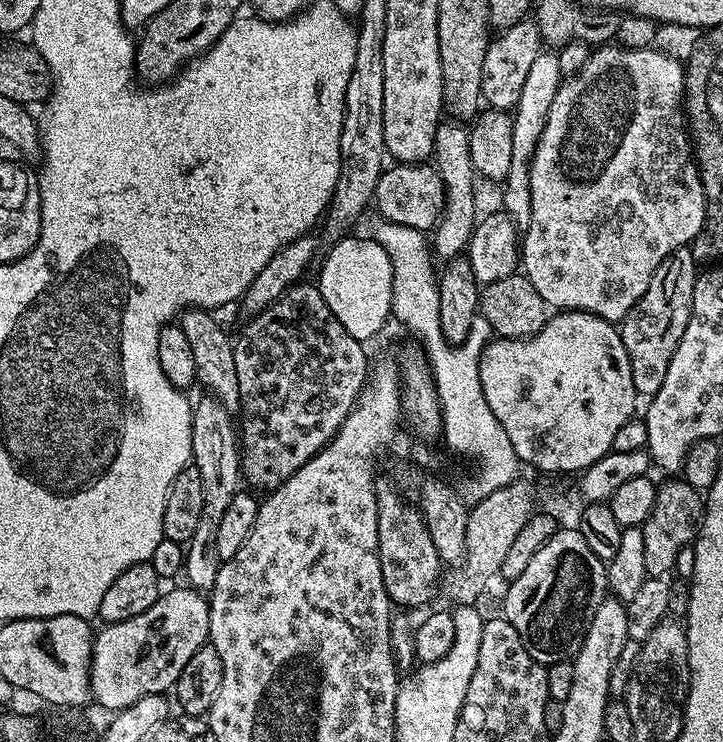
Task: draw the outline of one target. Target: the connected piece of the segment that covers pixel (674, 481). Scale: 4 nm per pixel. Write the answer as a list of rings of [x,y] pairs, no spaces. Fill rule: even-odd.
[[[668,478],[656,490],[654,510],[650,510],[650,518],[642,525],[643,557],[646,560],[647,575],[652,578],[664,578],[675,569],[678,553],[695,541],[700,531],[700,521],[704,518],[705,497],[701,489],[690,486],[682,478]]]

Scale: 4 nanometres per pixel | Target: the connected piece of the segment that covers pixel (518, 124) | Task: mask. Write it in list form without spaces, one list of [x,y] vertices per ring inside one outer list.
[[[542,50],[530,65],[530,70],[526,73],[526,82],[522,85],[520,97],[514,106],[512,116],[514,146],[510,154],[510,174],[502,182],[504,188],[502,208],[518,230],[526,230],[530,226],[530,165],[534,158],[534,150],[538,146],[538,138],[542,138],[550,106],[554,103],[554,94],[558,94],[564,79],[564,71],[559,66],[559,55],[552,50]]]

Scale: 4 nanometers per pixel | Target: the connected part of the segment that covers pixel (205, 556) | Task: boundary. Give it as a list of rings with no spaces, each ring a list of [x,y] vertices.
[[[204,394],[192,406],[192,458],[191,463],[202,474],[202,515],[198,517],[198,526],[194,529],[194,538],[190,538],[184,550],[183,579],[197,592],[211,593],[214,578],[218,578],[221,561],[218,558],[218,525],[230,507],[230,498],[234,498],[242,484],[240,470],[240,446],[238,428],[230,411],[211,394]]]

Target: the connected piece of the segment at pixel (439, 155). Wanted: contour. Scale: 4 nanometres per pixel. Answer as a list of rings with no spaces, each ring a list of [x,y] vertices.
[[[442,122],[436,131],[434,167],[444,183],[444,212],[430,236],[430,247],[441,261],[457,259],[467,249],[468,239],[478,223],[476,216],[476,167],[470,158],[469,129],[460,122]]]

